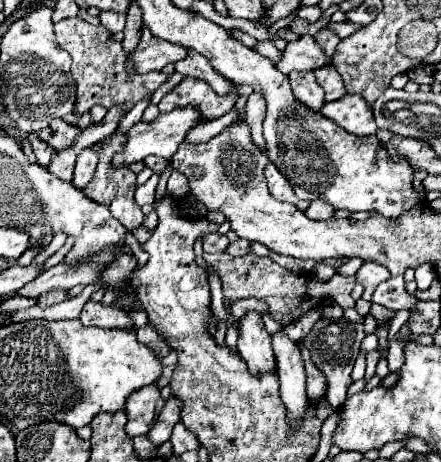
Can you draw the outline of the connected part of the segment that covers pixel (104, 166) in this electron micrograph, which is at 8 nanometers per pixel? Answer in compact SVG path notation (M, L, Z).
M115 134L107 140L107 144L103 146L103 150L99 152L99 164L97 164L97 172L93 176L93 180L87 184L87 188L83 190L87 198L91 198L93 202L99 202L99 204L105 204L111 214L127 228L127 230L133 230L137 226L143 224L143 212L141 212L141 206L135 202L135 180L137 176L129 170L129 168L111 168L111 158L113 158L113 152L121 152L121 146L125 144L125 134Z

